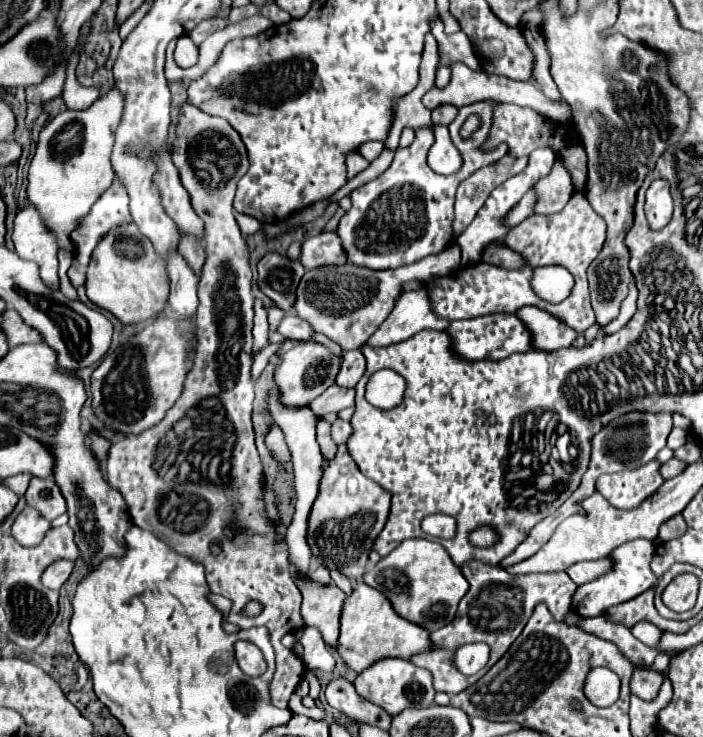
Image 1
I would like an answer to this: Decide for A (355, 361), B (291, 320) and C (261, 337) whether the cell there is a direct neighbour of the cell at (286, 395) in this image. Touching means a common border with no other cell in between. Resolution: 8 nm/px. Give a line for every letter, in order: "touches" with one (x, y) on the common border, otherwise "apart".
A: touches (338, 370)
B: touches (302, 341)
C: apart

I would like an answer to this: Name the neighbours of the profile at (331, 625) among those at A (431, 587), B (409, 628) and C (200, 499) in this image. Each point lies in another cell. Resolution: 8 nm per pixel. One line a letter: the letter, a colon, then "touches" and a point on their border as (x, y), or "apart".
A: apart
B: touches (339, 622)
C: touches (301, 599)

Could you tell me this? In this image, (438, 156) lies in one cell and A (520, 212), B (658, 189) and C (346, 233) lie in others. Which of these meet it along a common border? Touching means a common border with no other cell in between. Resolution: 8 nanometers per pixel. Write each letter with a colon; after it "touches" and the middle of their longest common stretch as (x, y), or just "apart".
A: apart
B: apart
C: touches (453, 145)

